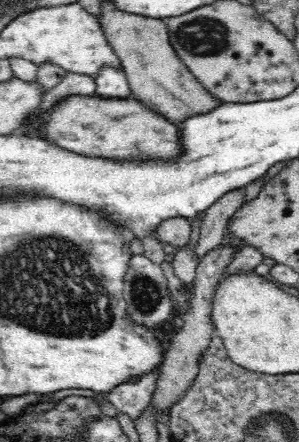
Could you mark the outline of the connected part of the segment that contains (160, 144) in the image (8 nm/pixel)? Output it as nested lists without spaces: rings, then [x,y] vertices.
[[[72,96],[60,106],[44,116],[46,128],[42,128],[43,134],[51,142],[56,142],[66,150],[86,154],[86,156],[106,156],[112,160],[150,160],[150,161],[175,161],[186,154],[182,145],[179,127],[165,120],[162,116],[151,111],[148,107],[135,98],[128,100],[105,100],[98,96]]]

